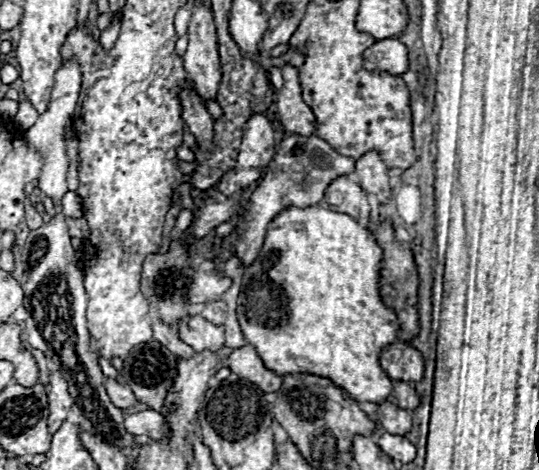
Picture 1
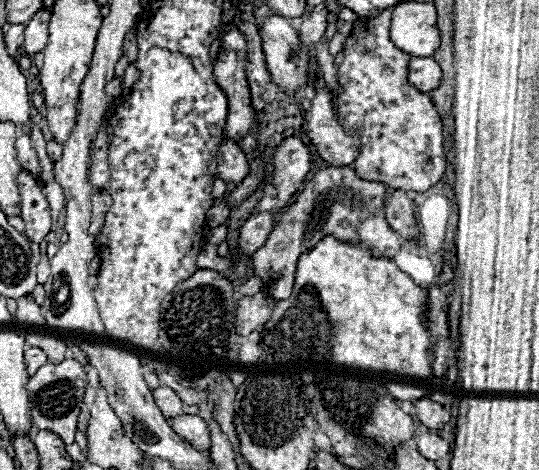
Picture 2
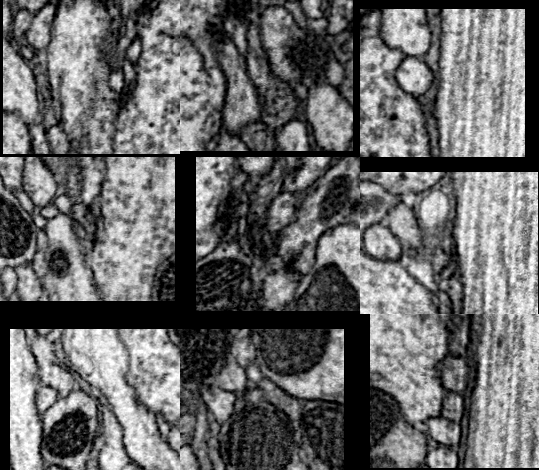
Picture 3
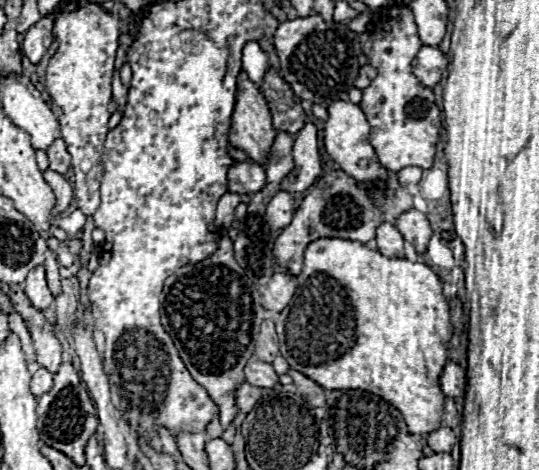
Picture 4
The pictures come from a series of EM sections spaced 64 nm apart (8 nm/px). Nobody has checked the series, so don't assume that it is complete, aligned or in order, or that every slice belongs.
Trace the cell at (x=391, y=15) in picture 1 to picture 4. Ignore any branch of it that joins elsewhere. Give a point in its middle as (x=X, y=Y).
(x=431, y=11)

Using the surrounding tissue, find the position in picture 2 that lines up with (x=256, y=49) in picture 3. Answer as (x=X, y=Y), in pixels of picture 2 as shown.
(x=261, y=65)

